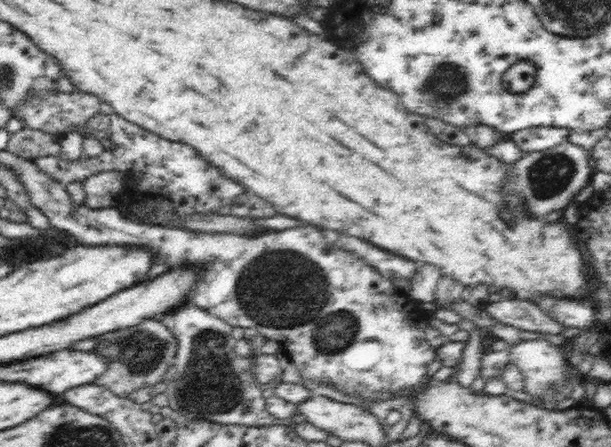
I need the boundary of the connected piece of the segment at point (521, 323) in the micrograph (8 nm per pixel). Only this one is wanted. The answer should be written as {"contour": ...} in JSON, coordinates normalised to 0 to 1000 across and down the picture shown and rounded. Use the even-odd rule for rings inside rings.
{"contour":[[[846,667],[805,676],[789,689],[804,709],[823,725],[849,738],[866,738],[887,747],[918,747],[925,732],[899,709],[885,687],[872,676],[856,676]]]}

